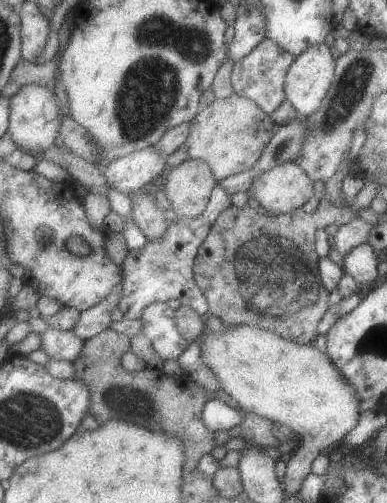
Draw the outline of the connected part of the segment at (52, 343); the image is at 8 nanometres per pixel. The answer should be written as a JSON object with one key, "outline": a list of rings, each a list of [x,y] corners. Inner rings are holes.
{"outline":[[[50,327],[44,333],[41,333],[40,337],[42,338],[41,348],[48,351],[48,355],[54,359],[75,362],[86,347],[86,340],[76,335],[74,330]]]}

